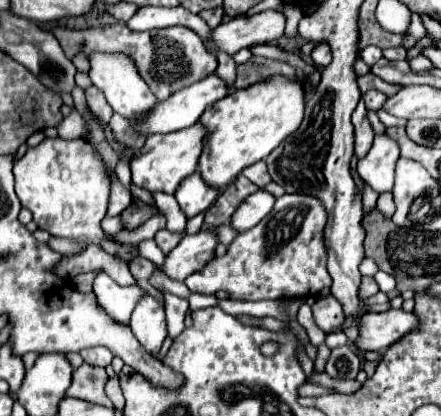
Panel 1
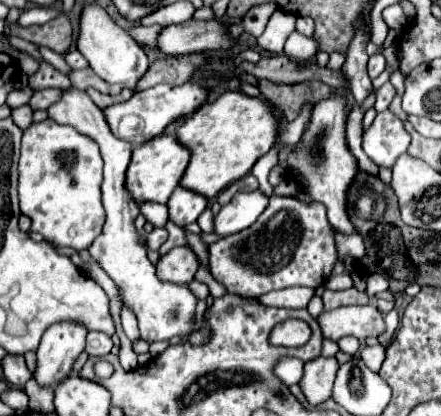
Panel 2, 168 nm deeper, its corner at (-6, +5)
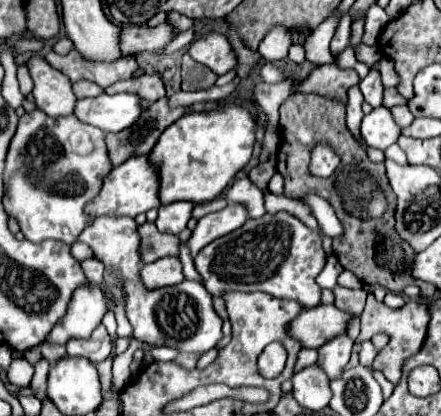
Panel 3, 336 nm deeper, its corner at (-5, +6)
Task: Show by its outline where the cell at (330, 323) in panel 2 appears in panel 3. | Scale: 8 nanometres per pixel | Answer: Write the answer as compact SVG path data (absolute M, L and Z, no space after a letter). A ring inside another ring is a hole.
M318 305L314 309L304 309L286 331L290 337L300 341L306 349L318 349L338 333L346 333L346 325L352 319L350 313L336 309L334 305Z

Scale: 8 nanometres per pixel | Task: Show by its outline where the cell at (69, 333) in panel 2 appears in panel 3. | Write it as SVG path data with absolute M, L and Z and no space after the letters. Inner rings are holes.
M94 283L80 285L72 295L66 315L48 335L48 341L66 345L66 341L72 337L90 337L90 333L102 323L106 311L108 299L104 289Z

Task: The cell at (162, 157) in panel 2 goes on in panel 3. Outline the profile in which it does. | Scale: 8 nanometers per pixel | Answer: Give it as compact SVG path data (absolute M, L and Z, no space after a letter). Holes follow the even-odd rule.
M146 155L140 157L130 157L116 169L112 169L106 175L106 181L102 183L102 189L90 205L86 205L86 213L90 213L92 219L102 217L102 215L112 215L112 217L136 217L138 213L146 213L154 207L160 207L158 201L158 171L148 163Z

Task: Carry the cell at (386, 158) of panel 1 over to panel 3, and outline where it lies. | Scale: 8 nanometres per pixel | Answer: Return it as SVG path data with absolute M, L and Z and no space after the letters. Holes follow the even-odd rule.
M386 107L372 109L372 113L364 115L360 131L362 131L362 139L366 141L366 145L382 149L382 151L390 147L392 143L396 143L400 137L400 127L396 125L390 109Z

